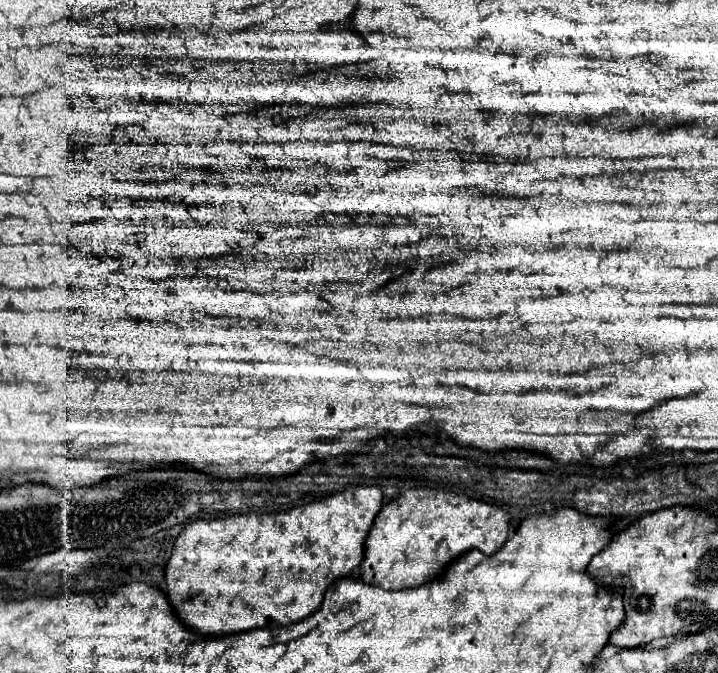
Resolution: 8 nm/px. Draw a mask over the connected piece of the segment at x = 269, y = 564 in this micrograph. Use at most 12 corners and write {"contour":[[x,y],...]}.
{"contour":[[378,486],[194,520],[166,598],[204,636],[320,608],[364,558]]}

